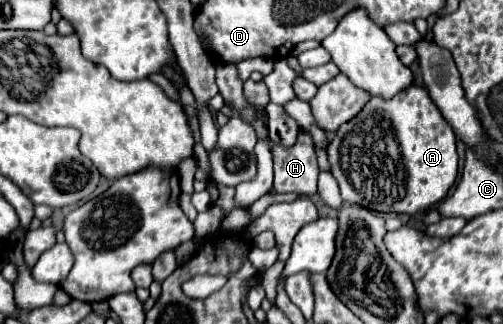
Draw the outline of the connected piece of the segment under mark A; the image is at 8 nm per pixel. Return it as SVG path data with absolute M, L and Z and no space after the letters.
M410 86L396 94L392 100L370 98L358 116L342 124L328 144L328 162L332 176L340 186L342 200L360 204L374 212L418 214L436 206L446 198L450 186L458 176L456 136L450 124L442 118L438 106L430 100L428 92L420 86Z

